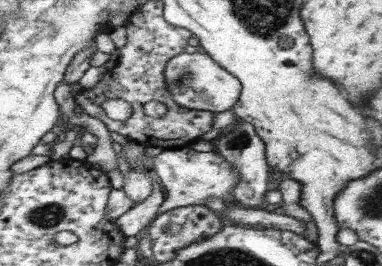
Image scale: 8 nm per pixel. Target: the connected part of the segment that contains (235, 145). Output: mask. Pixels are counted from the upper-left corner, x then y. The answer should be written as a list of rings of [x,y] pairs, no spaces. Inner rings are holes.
[[[236,118],[233,129],[223,132],[214,140],[215,149],[221,153],[225,159],[229,159],[233,163],[233,167],[239,169],[241,173],[241,182],[237,184],[235,192],[235,200],[243,206],[253,207],[261,206],[267,192],[269,192],[269,178],[271,174],[269,160],[267,160],[267,148],[263,138],[257,134],[257,130],[253,124],[245,122],[243,119]]]

